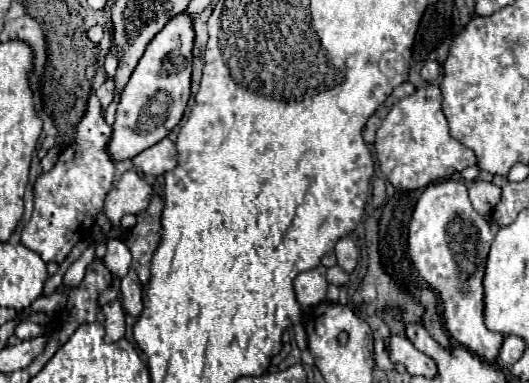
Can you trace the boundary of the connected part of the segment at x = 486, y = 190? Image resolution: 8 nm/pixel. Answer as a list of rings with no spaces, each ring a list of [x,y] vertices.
[[[473,181],[469,185],[469,199],[473,203],[473,207],[483,215],[489,217],[489,213],[493,211],[493,205],[497,205],[501,197],[501,189],[493,183],[487,181]]]

